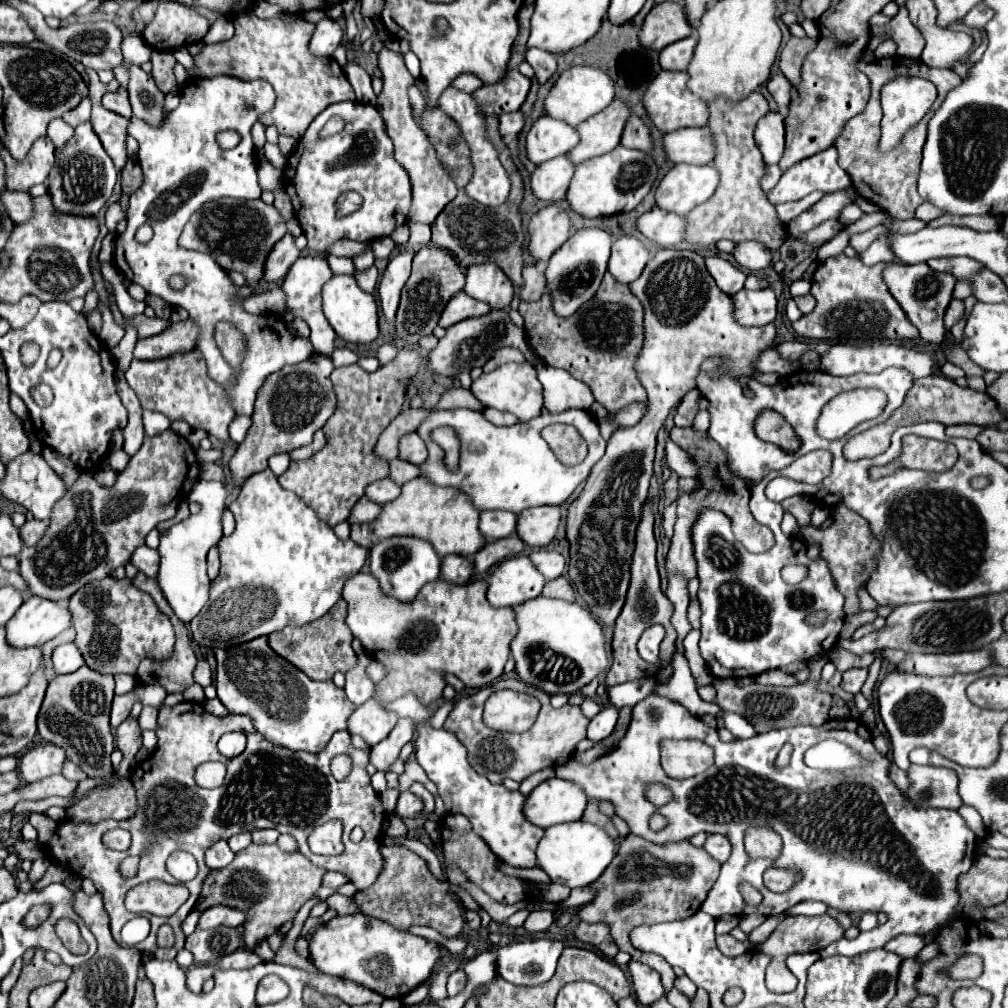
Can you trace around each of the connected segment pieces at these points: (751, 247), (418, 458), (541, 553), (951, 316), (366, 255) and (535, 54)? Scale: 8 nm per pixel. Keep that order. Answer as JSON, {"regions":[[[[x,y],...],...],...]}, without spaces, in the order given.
{"regions":[[[[758,242],[738,244],[734,250],[734,258],[744,270],[752,270],[752,272],[766,270],[772,264],[772,252],[766,246],[760,246]]],[[[412,432],[400,440],[400,458],[408,460],[412,464],[424,464],[426,462],[428,450],[426,450],[424,440],[416,432]]],[[[536,550],[530,558],[548,580],[562,576],[566,570],[566,558],[556,550]]],[[[952,300],[950,306],[948,306],[948,310],[946,310],[946,316],[944,316],[946,330],[950,330],[962,316],[964,316],[964,304],[962,304],[962,300]]],[[[368,244],[368,250],[364,250],[362,254],[358,254],[358,256],[354,258],[354,266],[356,266],[358,270],[366,270],[366,268],[374,266],[374,254],[372,254],[372,246],[370,246],[370,244]]],[[[528,48],[526,62],[534,68],[534,74],[540,84],[544,84],[556,72],[556,56],[542,48]]]]}

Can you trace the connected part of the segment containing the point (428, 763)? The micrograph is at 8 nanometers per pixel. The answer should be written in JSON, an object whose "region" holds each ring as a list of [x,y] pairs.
{"region":[[[406,694],[386,704],[388,712],[396,712],[398,718],[410,718],[416,728],[416,760],[428,774],[428,778],[436,784],[440,798],[444,800],[446,812],[464,814],[472,830],[490,846],[490,850],[506,864],[518,868],[534,868],[536,866],[536,846],[544,836],[544,830],[530,824],[524,814],[524,796],[516,790],[510,792],[502,784],[492,784],[488,778],[476,774],[476,770],[468,764],[464,744],[450,734],[446,728],[434,728],[430,724],[434,716],[434,706],[426,706],[416,698],[416,694]]]}

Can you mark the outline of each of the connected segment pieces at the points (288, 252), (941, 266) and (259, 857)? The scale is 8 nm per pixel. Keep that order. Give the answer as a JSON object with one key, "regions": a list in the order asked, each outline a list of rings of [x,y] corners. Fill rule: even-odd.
{"regions":[[[[286,234],[278,244],[276,250],[272,250],[272,254],[268,256],[268,270],[264,272],[264,280],[266,282],[278,282],[286,276],[288,268],[300,258],[300,250],[294,244],[294,236]]],[[[936,258],[932,262],[926,262],[932,270],[938,272],[950,272],[956,278],[964,278],[968,274],[974,274],[976,270],[982,268],[982,264],[978,264],[972,258]]],[[[250,844],[236,854],[230,866],[212,870],[208,876],[208,894],[200,894],[196,908],[202,912],[214,904],[228,904],[244,910],[248,914],[248,922],[244,924],[244,942],[248,948],[254,948],[256,940],[280,930],[286,920],[296,916],[306,900],[314,898],[322,886],[324,874],[324,868],[314,866],[300,852],[284,852],[278,844]],[[254,874],[258,878],[248,878]]]]}

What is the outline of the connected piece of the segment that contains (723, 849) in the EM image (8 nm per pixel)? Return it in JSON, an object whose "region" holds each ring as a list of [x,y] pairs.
{"region":[[[710,834],[706,844],[704,844],[704,850],[708,850],[708,854],[712,858],[716,858],[718,862],[726,862],[730,858],[730,852],[732,852],[732,846],[730,846],[730,840],[722,834]]]}

